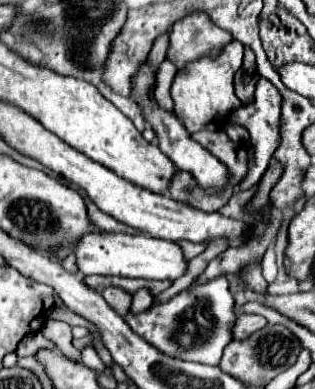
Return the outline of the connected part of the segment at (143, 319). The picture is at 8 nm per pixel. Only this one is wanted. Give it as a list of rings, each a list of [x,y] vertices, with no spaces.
[[[217,277],[205,285],[193,287],[191,291],[181,291],[165,305],[157,305],[139,315],[129,313],[125,321],[137,335],[147,339],[165,355],[217,365],[225,345],[231,341],[231,325],[235,321],[233,297],[229,293],[227,279]]]

